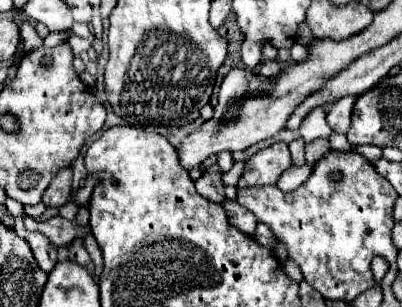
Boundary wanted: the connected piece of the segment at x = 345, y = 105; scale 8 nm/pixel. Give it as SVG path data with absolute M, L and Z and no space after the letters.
M345 96L345 98L339 98L337 102L333 102L331 106L325 108L327 122L333 128L333 132L347 134L349 124L351 124L351 116L353 116L353 104L355 102L357 102L357 96Z

